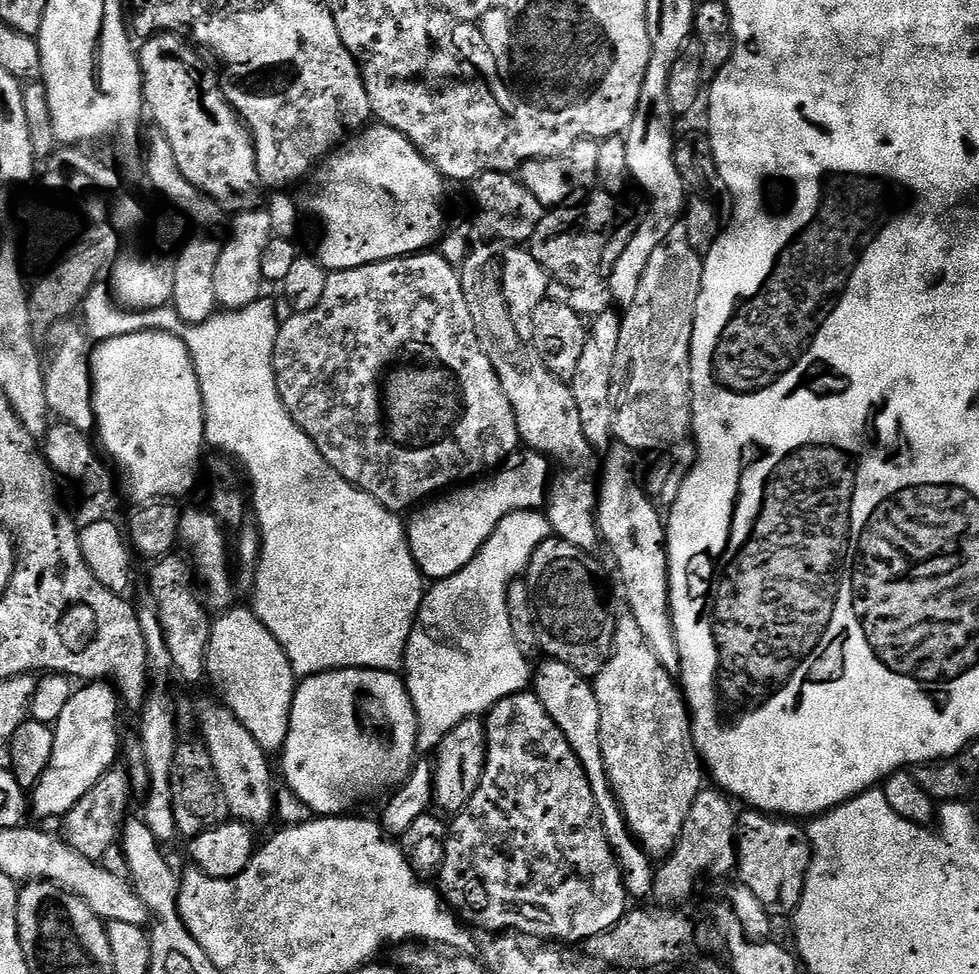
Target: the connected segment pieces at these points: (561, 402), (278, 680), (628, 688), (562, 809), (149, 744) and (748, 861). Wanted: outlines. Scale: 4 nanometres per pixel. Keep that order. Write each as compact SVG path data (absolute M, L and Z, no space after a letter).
M512 242L491 243L477 243L465 258L463 267L459 269L462 290L466 293L466 302L474 318L476 333L482 342L482 350L486 350L502 382L502 390L514 410L521 441L525 445L529 444L533 453L548 457L555 467L557 464L561 468L560 477L557 480L555 477L554 480L554 495L546 508L553 533L559 539L582 550L595 553L596 547L601 547L602 544L598 527L597 453L590 446L590 442L586 442L586 434L582 434L582 421L578 419L578 406L574 403L571 387L550 371L546 362L542 362L542 354L538 354L534 346L534 310L538 310L540 303L549 295L550 275L547 269L533 258L527 247L517 246Z
M233 606L221 611L212 621L208 643L208 675L216 687L215 695L250 730L267 754L279 753L284 747L290 726L292 699L298 677L286 658L284 648L262 626L251 607Z
M617 615L612 656L594 678L594 687L602 710L602 756L628 828L649 856L667 857L680 841L694 798L705 787L706 769L694 746L684 693L673 673L658 662L632 615Z
M525 690L517 696L502 698L493 706L492 711L486 716L486 731L488 733L488 757L484 763L484 773L478 782L478 790L474 790L474 798L460 812L455 813L448 830L446 854L438 873L438 891L445 904L457 914L468 912L473 920L471 923L477 929L485 928L488 934L519 934L531 936L541 942L563 942L568 946L576 946L581 942L594 938L610 926L614 926L629 911L630 897L624 885L624 875L620 863L616 861L614 850L606 838L606 830L602 818L598 814L598 802L594 802L594 790L590 790L590 782L562 730L546 714L542 702L531 691Z
M164 692L149 695L140 714L138 739L141 746L144 747L144 764L148 768L148 791L146 793L148 801L144 804L142 819L156 840L167 842L167 840L177 839L178 836L172 809L172 791L170 790L174 754L178 743L176 716L172 713L172 702Z
M755 810L741 811L738 816L738 880L750 888L772 918L791 917L806 886L806 874L812 861L812 843L808 841L807 831L796 824L799 823L795 819L777 818Z

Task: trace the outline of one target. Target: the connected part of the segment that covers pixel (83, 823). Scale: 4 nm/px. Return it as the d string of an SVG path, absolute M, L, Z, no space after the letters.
M112 767L96 783L94 790L90 790L90 794L86 794L86 798L78 801L69 810L68 815L63 817L64 832L62 831L62 838L78 854L97 862L103 861L106 850L110 850L110 846L114 846L121 839L122 829L130 816L128 799L131 796L134 796L134 789L132 779L128 777L127 767Z

